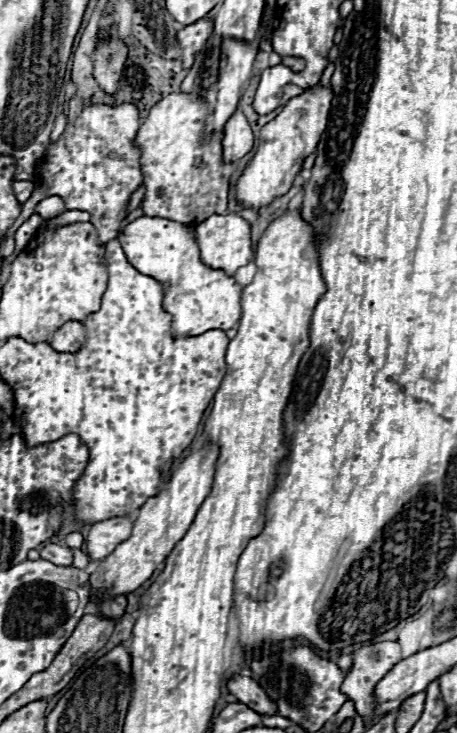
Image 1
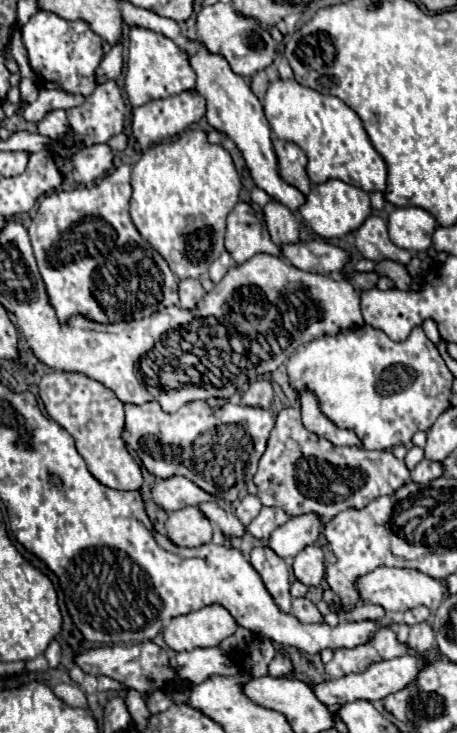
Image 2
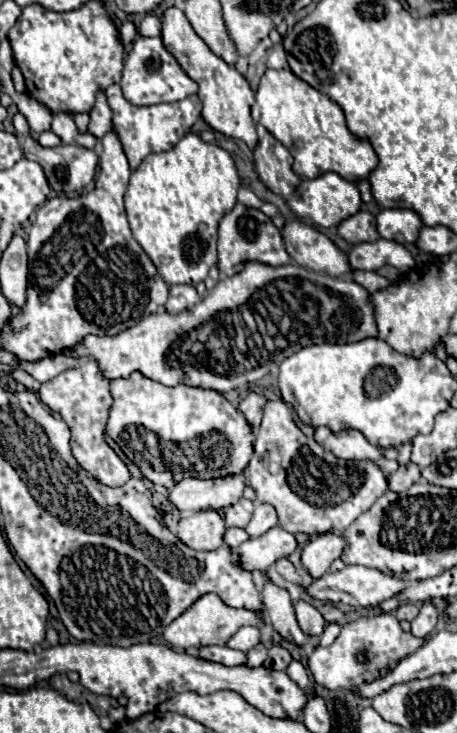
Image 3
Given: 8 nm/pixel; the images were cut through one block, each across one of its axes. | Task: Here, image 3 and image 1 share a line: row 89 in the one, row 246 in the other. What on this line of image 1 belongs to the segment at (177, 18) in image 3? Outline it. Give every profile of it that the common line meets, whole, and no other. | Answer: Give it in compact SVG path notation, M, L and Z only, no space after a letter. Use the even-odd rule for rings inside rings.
M212 214L210 218L206 218L196 226L196 238L200 246L200 260L210 268L220 268L226 270L228 274L234 274L240 266L252 260L250 224L238 214L226 214L226 216Z

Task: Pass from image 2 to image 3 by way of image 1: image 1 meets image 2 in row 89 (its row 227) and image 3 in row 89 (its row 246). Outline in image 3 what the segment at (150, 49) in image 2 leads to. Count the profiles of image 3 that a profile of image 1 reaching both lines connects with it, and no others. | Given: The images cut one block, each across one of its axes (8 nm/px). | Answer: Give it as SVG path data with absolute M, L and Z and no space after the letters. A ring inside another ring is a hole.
M138 36L134 40L134 46L126 56L120 86L122 86L124 98L136 106L178 102L178 100L184 100L186 96L192 96L198 92L198 84L180 68L178 60L164 48L162 40L144 38L144 36Z

